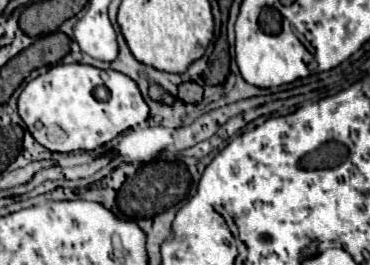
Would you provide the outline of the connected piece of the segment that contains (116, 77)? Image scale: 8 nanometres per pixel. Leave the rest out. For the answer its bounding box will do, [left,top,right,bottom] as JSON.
[19,63,149,153]

